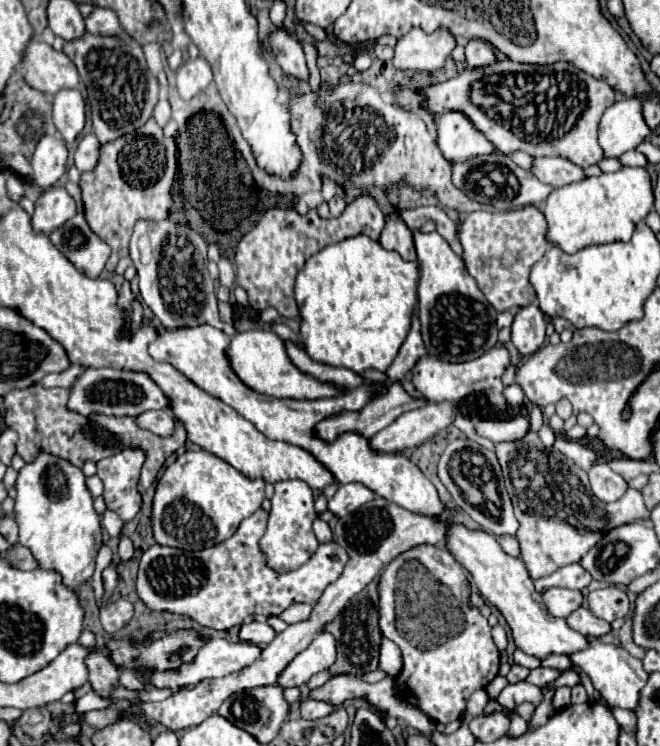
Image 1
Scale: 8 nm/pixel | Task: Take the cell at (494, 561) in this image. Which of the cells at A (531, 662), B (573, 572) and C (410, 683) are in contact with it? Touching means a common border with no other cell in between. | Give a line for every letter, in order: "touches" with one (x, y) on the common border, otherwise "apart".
A: touches (528, 654)
B: touches (535, 587)
C: touches (457, 560)

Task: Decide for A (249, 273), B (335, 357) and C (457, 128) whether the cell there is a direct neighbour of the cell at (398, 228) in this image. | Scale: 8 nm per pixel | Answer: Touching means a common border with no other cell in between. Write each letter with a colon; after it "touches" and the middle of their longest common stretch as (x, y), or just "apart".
A: touches (382, 230)
B: touches (396, 253)
C: apart

